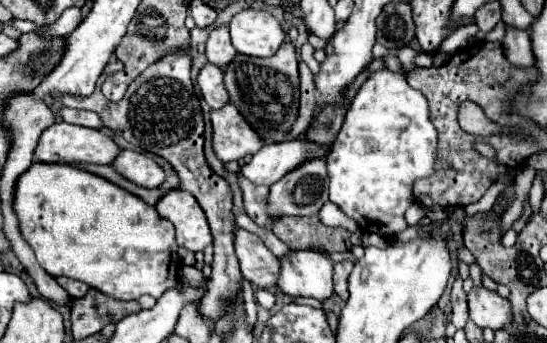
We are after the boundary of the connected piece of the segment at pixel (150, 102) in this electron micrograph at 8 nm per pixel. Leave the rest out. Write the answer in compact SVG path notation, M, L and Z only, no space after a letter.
M171 54L155 64L151 64L143 74L137 76L135 82L129 84L123 100L111 102L101 94L101 84L107 76L113 74L113 64L109 64L103 74L99 76L99 82L95 86L95 92L87 98L83 96L63 96L63 104L69 108L83 108L97 112L103 118L103 124L111 128L115 134L123 136L131 146L143 148L147 152L153 152L161 158L165 158L173 170L179 176L179 188L191 192L199 206L203 208L209 228L213 234L213 246L215 246L215 258L213 258L213 272L209 278L209 292L201 298L199 310L203 312L205 320L217 320L227 312L227 308L235 302L235 298L241 292L241 270L239 262L235 258L233 250L233 194L229 184L215 176L203 156L203 112L199 106L199 98L195 96L193 84L191 84L191 56L189 54Z

